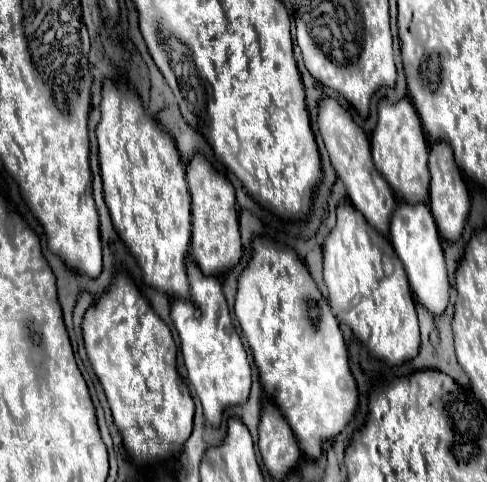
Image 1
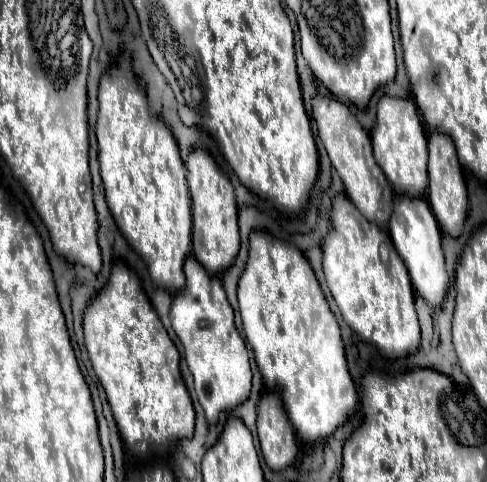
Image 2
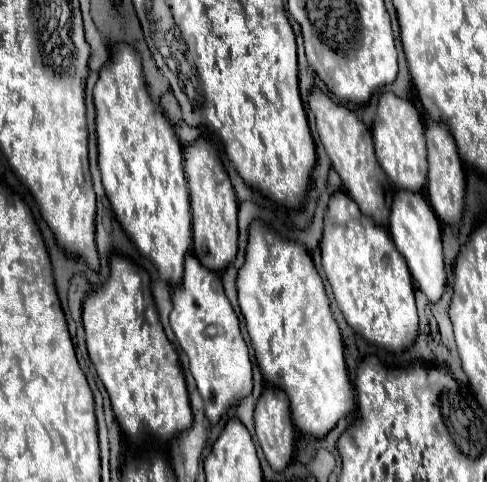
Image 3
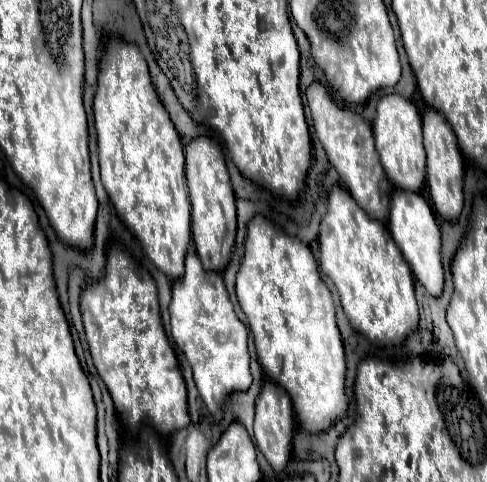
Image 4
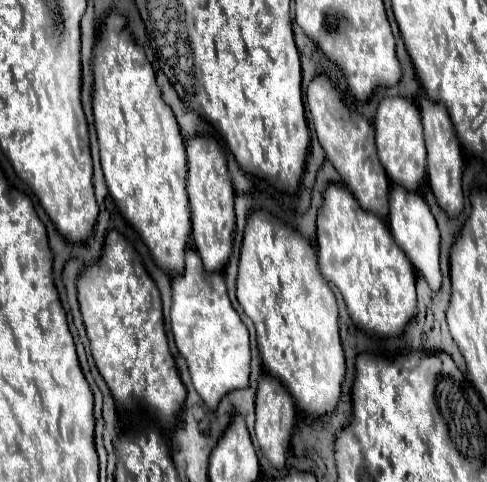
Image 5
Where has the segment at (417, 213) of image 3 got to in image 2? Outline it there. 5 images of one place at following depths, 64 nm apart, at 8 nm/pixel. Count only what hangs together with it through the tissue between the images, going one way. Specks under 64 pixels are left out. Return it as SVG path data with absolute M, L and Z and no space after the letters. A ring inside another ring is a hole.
M398 196L394 202L394 212L390 216L390 238L392 238L396 252L400 254L400 258L404 260L408 268L412 288L416 290L416 294L422 296L428 302L428 306L436 310L442 308L450 280L446 274L444 254L442 254L442 244L440 244L442 234L436 224L436 218L432 216L428 202L424 202L422 198Z

